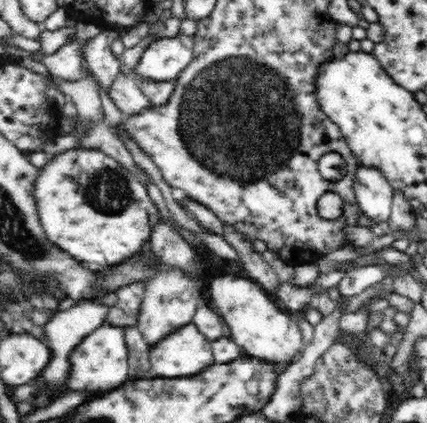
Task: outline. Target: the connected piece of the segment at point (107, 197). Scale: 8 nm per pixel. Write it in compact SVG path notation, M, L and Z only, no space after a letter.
M78 146L50 157L46 165L39 169L33 193L47 239L63 248L63 252L67 252L71 258L97 269L125 263L137 255L137 252L147 249L151 231L161 220L160 211L148 195L146 184L123 168L113 157L97 149Z

